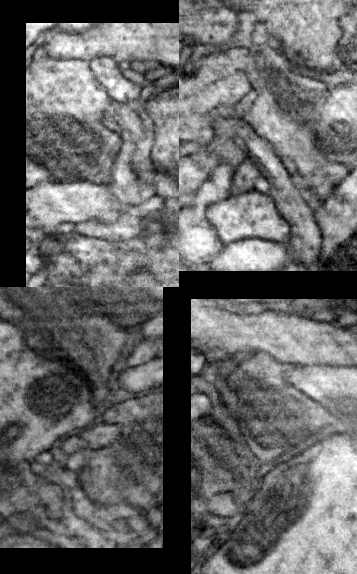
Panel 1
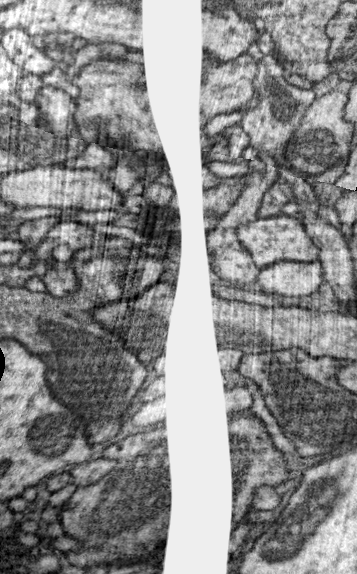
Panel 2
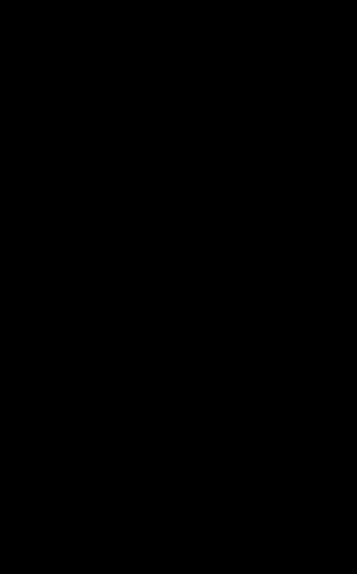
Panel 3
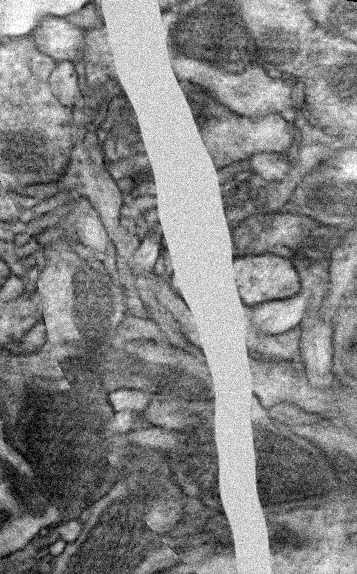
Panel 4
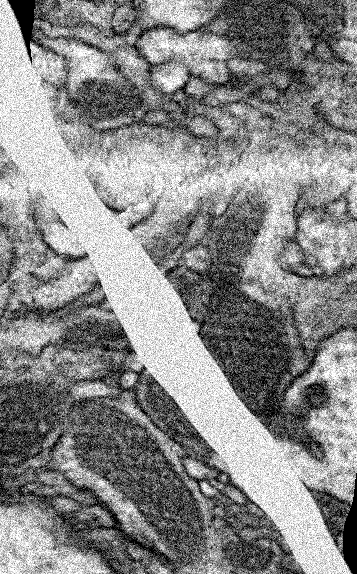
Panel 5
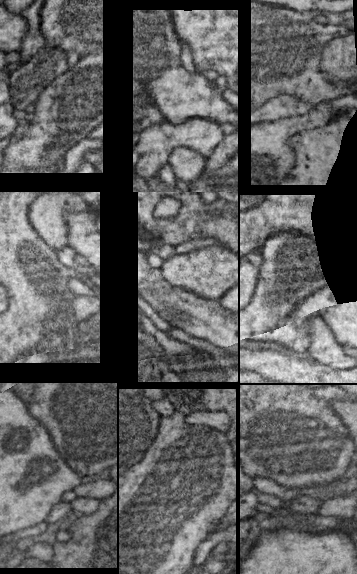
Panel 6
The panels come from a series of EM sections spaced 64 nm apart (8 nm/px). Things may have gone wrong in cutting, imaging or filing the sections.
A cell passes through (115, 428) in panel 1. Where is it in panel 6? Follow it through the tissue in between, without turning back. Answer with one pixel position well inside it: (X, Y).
(101, 489)

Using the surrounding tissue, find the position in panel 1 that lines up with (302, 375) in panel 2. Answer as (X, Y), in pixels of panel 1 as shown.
(265, 382)

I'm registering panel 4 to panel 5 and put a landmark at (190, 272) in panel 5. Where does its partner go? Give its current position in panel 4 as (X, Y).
(135, 342)

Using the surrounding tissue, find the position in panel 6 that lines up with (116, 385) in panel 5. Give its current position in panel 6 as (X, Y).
(178, 413)

